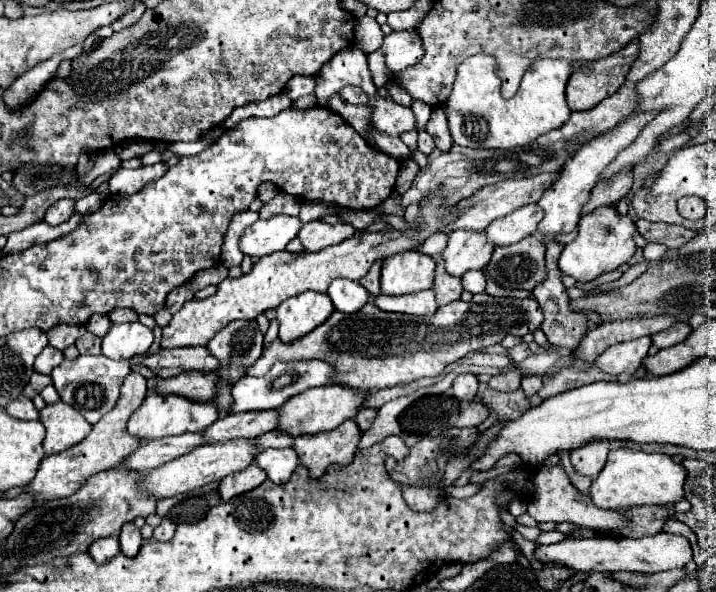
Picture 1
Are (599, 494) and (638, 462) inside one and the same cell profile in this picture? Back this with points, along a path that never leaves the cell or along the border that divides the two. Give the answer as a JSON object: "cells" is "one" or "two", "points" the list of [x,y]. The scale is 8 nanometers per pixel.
{"cells":"one","points":[[601,494],[608,476]]}

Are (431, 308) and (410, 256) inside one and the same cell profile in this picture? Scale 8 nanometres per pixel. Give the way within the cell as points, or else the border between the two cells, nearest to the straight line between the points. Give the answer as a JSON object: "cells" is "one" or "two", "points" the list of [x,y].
{"cells":"two","points":[[380,295],[406,296],[409,294],[415,294],[415,292],[422,292],[423,290],[432,289]]}

